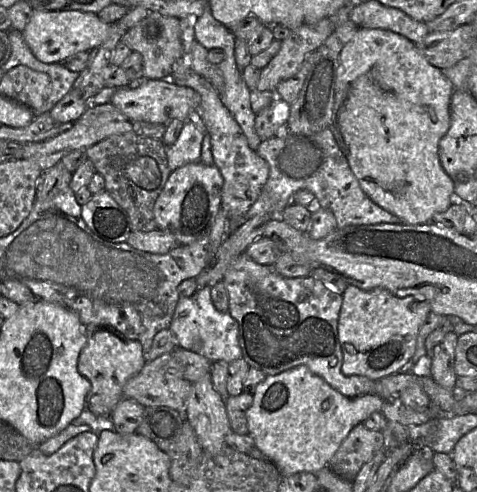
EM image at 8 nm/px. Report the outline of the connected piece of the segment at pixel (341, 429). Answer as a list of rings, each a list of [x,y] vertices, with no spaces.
[[[300,365],[276,375],[270,375],[259,383],[253,394],[253,403],[247,411],[249,434],[265,457],[273,462],[282,476],[300,472],[316,473],[329,465],[333,455],[351,430],[363,423],[372,413],[381,413],[386,420],[399,421],[406,426],[428,422],[434,417],[434,407],[412,410],[399,401],[386,401],[374,393],[349,398],[331,387],[324,379],[315,375],[305,365]]]

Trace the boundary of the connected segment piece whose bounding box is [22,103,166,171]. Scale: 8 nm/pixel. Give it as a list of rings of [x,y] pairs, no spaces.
[[[111,103],[88,107],[84,114],[72,122],[72,126],[62,134],[43,142],[23,144],[23,158],[36,162],[42,171],[55,166],[62,157],[75,149],[87,149],[91,145],[112,135],[135,133],[161,140],[166,132],[166,125],[133,119]]]

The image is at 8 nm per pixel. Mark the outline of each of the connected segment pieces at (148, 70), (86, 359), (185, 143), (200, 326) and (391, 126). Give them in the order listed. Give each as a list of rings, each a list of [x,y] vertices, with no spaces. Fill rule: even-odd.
[[[150,12],[130,28],[121,39],[132,51],[139,52],[143,57],[143,75],[146,79],[161,79],[171,74],[174,62],[184,55],[181,41],[180,20],[173,16],[162,15],[159,12]]]
[[[105,324],[85,325],[87,342],[82,348],[77,369],[91,383],[85,406],[95,415],[110,416],[117,403],[124,397],[123,388],[138,374],[146,361],[141,344],[125,338],[118,330]]]
[[[188,119],[184,123],[177,141],[173,145],[165,147],[171,171],[200,160],[202,142],[206,133],[205,124],[201,119],[197,124],[192,119]]]
[[[211,287],[199,288],[190,297],[180,296],[170,329],[179,346],[206,357],[212,363],[219,360],[231,363],[242,358],[238,322],[229,312],[220,312],[215,308],[211,299]]]
[[[359,27],[354,37],[340,52],[335,102],[330,128],[348,163],[359,181],[362,190],[379,206],[401,219],[400,223],[431,223],[433,217],[446,211],[455,202],[454,181],[443,169],[439,156],[439,142],[447,133],[451,120],[451,95],[454,87],[443,71],[431,65],[418,51],[415,44],[405,37],[389,30]]]

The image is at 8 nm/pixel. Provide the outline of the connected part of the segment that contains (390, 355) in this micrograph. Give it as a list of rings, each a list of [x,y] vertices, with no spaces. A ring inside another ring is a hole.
[[[348,284],[338,320],[343,374],[379,380],[400,373],[415,354],[419,330],[430,312],[430,303],[413,295],[398,297],[386,289],[363,290]]]

